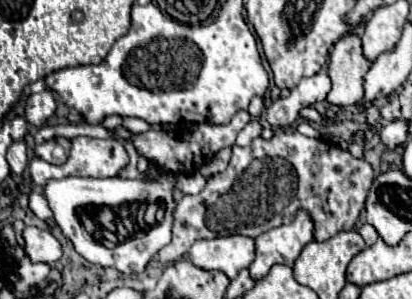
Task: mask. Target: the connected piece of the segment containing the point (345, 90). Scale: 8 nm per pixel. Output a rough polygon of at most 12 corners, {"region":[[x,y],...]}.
{"region":[[356,33],[344,35],[330,55],[330,105],[362,99],[372,63]]}

